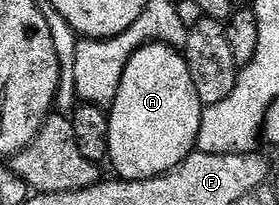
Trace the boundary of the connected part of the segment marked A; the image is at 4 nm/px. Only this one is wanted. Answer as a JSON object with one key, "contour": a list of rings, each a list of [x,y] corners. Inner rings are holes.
{"contour":[[[144,44],[127,62],[119,94],[109,112],[109,160],[122,180],[147,180],[177,168],[197,146],[203,105],[184,55],[168,44]]]}

